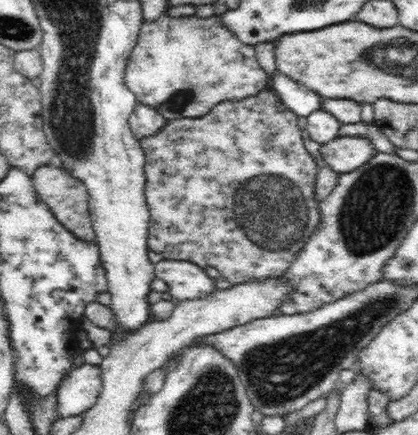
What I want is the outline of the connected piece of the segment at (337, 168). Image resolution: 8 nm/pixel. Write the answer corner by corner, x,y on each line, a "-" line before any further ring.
339,137
321,144
319,152
325,165
339,174
362,167
376,151
374,144
364,137

